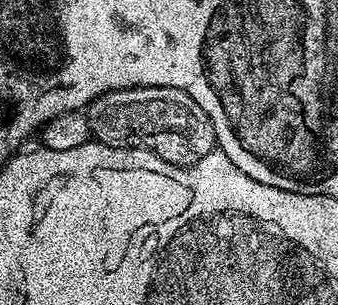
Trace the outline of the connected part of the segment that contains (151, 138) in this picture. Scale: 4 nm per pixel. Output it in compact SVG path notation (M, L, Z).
M135 86L111 90L87 106L88 129L91 137L103 146L123 150L151 150L159 158L169 160L195 160L217 149L216 133L210 116L205 114L199 115L200 122L179 122L183 98L182 88Z

